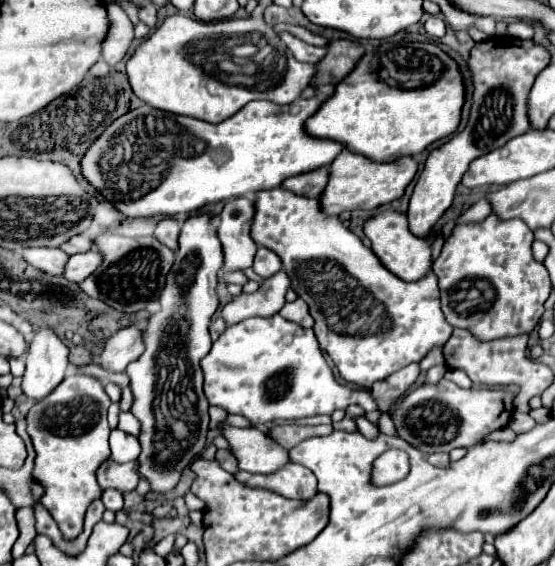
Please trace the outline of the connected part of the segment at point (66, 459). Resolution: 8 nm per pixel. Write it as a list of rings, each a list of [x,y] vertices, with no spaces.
[[[69,374],[47,398],[35,402],[35,406],[29,410],[27,414],[27,432],[33,440],[37,458],[35,458],[35,468],[33,468],[33,478],[43,486],[43,496],[39,498],[39,502],[49,510],[49,514],[57,520],[61,532],[65,534],[65,538],[75,538],[81,528],[83,528],[83,516],[87,506],[101,498],[103,490],[97,484],[97,468],[101,466],[101,462],[107,462],[111,458],[111,450],[109,450],[109,424],[107,424],[107,408],[109,408],[111,400],[103,390],[103,384],[93,378],[93,376],[85,376],[85,374]]]

